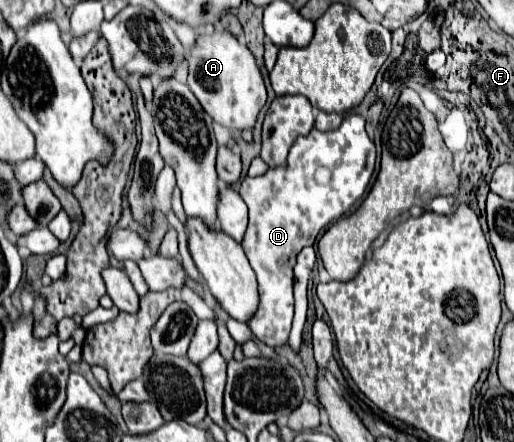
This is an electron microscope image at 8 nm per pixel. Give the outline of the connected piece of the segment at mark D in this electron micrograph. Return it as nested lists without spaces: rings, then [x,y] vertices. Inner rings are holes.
[[[359,114],[345,116],[341,126],[333,132],[319,132],[313,128],[309,136],[297,138],[297,142],[291,146],[289,156],[287,156],[287,166],[271,168],[263,176],[251,178],[247,176],[241,182],[241,198],[245,200],[249,208],[249,226],[243,238],[243,250],[247,254],[247,260],[251,262],[251,268],[257,274],[259,282],[259,296],[261,296],[261,306],[257,310],[257,316],[253,316],[253,322],[249,322],[249,328],[255,332],[255,336],[273,348],[285,346],[293,322],[293,266],[295,258],[305,246],[313,246],[317,240],[319,232],[329,226],[331,222],[339,220],[349,208],[365,194],[367,184],[371,180],[375,168],[375,144],[369,140],[365,132],[365,120]],[[327,168],[331,172],[329,180],[323,180],[323,176],[317,176],[319,170]]]

